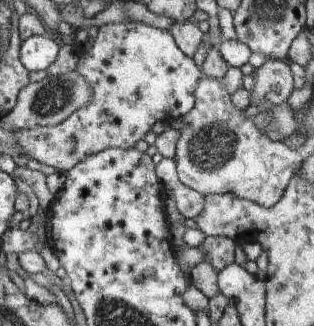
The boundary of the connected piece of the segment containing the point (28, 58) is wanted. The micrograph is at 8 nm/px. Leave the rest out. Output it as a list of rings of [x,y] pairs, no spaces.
[[[48,35],[30,37],[22,45],[21,61],[29,72],[48,70],[56,60],[60,45]]]

